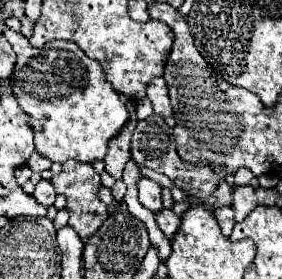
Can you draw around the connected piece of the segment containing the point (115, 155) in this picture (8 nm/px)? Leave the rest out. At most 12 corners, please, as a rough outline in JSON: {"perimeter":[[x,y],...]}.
{"perimeter":[[134,111],[126,131],[110,141],[104,157],[106,171],[116,181],[130,159],[130,137],[136,121]]}

